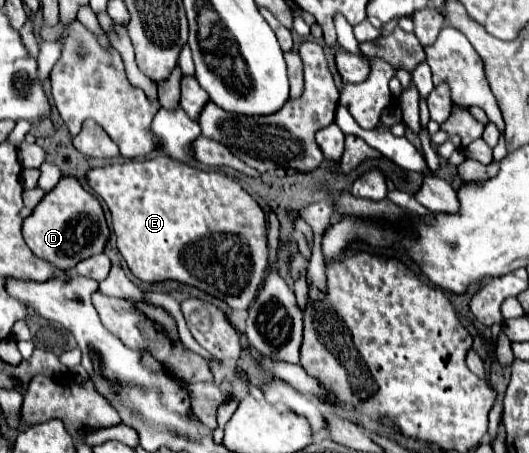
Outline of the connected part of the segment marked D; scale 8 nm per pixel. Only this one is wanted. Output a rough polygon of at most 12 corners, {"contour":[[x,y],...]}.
{"contour":[[62,178],[22,236],[58,270],[104,250],[98,200]]}

